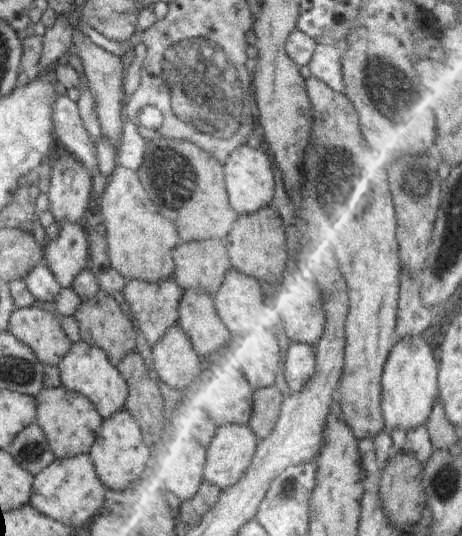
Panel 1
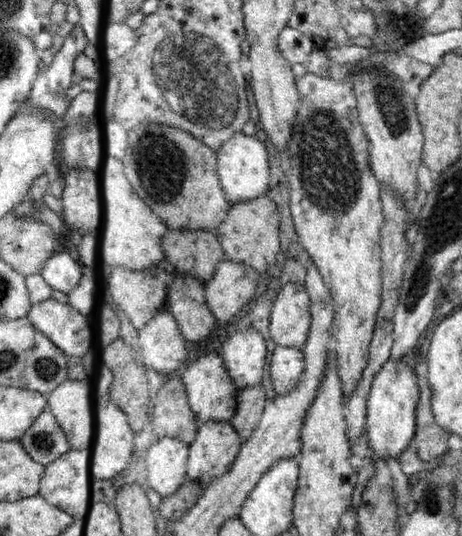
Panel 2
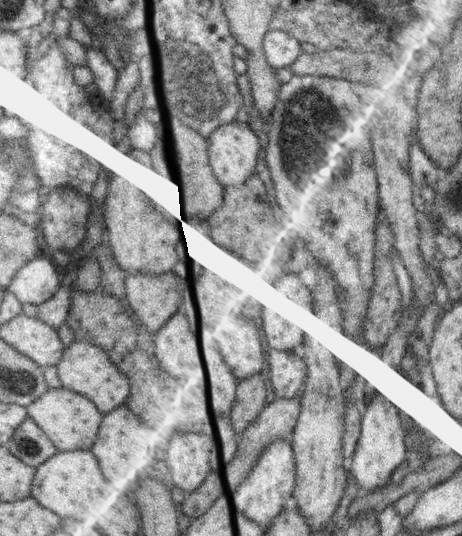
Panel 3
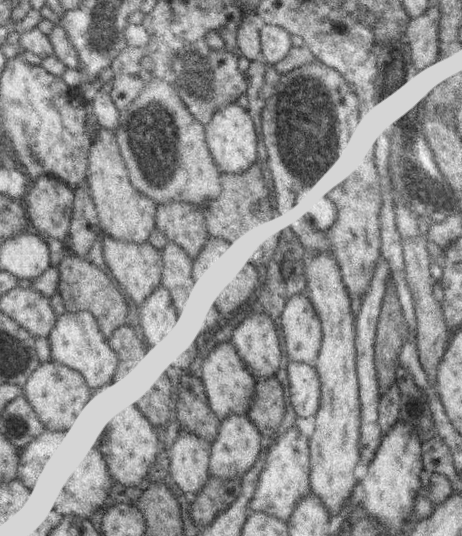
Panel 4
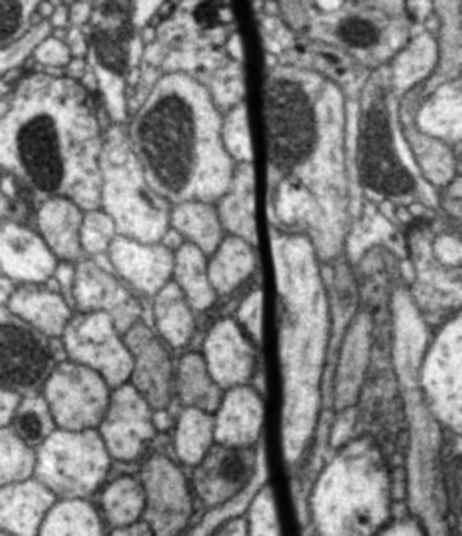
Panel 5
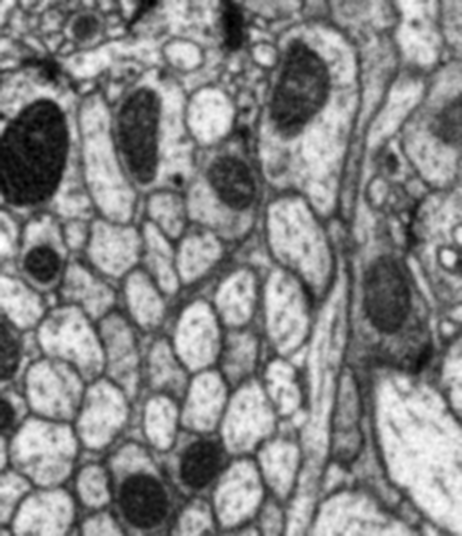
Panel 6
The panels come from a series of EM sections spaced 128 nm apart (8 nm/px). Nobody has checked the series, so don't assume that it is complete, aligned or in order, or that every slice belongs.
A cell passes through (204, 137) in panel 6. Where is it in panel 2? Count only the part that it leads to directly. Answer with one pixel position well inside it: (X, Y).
(243, 167)

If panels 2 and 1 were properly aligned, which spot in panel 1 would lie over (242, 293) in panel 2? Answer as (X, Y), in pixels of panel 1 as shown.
(248, 300)

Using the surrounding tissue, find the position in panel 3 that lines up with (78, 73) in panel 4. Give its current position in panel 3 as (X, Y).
(106, 79)

